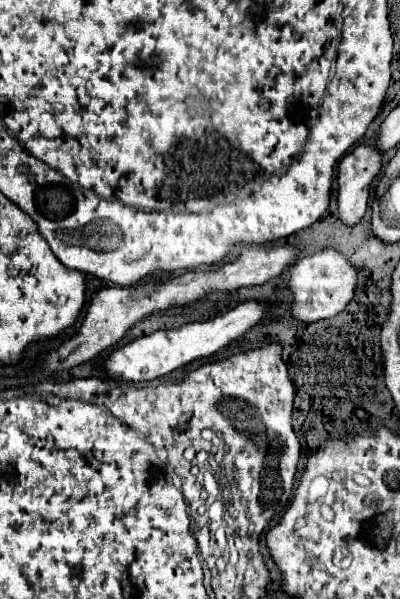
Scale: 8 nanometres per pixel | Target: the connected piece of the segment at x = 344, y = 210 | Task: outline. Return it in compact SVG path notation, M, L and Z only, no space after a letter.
M367 145L347 153L337 165L337 213L339 219L353 227L367 209L373 179L381 173L381 155Z

